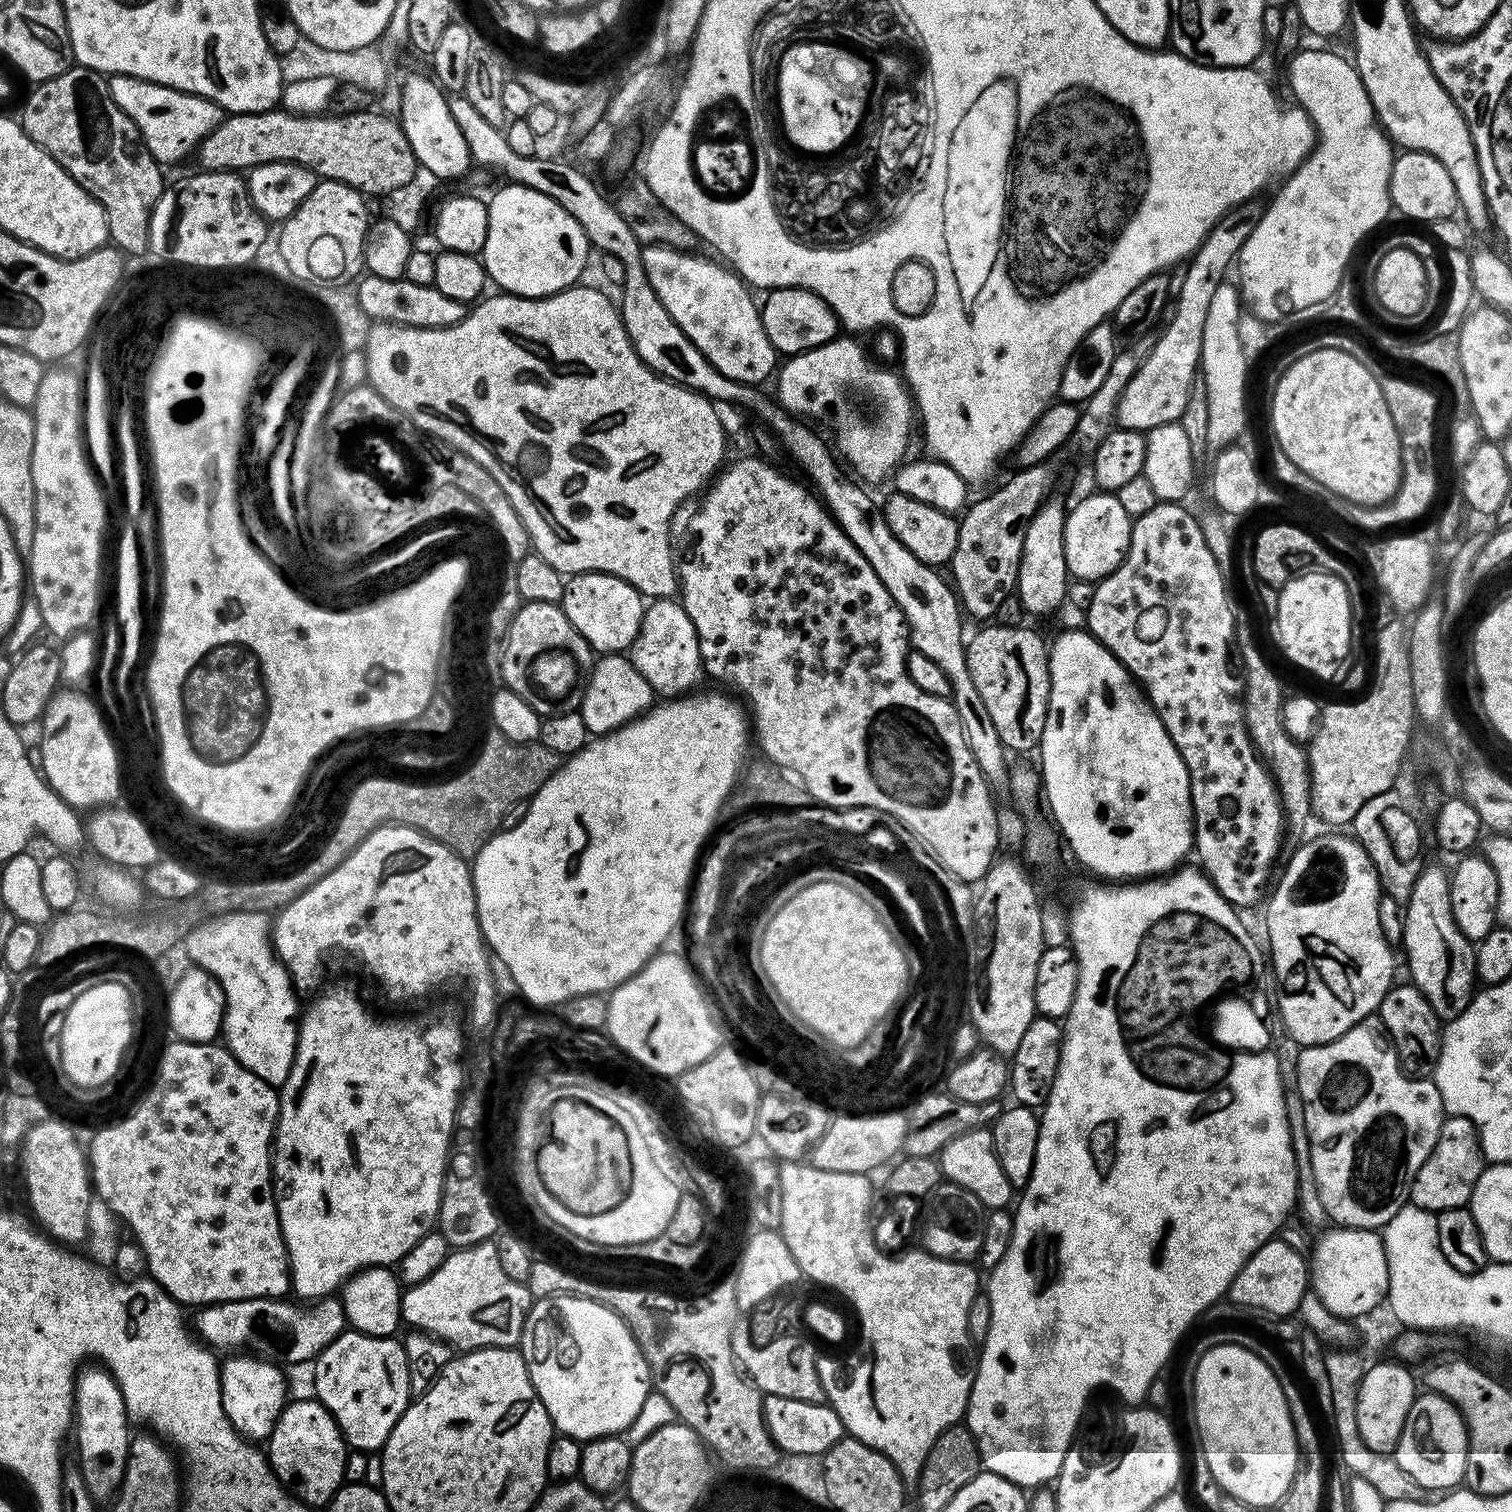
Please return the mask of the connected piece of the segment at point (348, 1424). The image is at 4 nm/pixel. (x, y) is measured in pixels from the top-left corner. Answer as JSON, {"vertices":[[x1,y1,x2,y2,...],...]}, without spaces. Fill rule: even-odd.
{"vertices":[[345,1330,330,1346,322,1349,314,1361,316,1367,315,1399,326,1406,336,1420,347,1447,369,1454,383,1449,390,1430,402,1418,413,1399,406,1350,391,1336,368,1336]]}

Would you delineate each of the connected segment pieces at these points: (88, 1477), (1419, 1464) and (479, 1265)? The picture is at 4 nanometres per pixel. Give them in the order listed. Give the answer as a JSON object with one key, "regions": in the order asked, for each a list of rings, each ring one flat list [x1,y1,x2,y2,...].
{"regions":[[[103,1366,88,1367,76,1377,74,1436,76,1432,76,1444,80,1447,80,1469,93,1500,108,1502,120,1491,120,1483,124,1480,130,1447,130,1421,127,1412,124,1411,120,1387,116,1385,112,1373]],[[1433,1391,1417,1395,1416,1401,1410,1406,1410,1414,1406,1414,1402,1434,1396,1443,1394,1455,1398,1466,1402,1466,1402,1470,1406,1470,1406,1474,1410,1474,1421,1489,1452,1490,1464,1479,1467,1452,1468,1428,1459,1409]],[[492,1240,449,1251,446,1262,430,1278,411,1285,400,1297,400,1315,405,1325,412,1324,408,1326,438,1337,456,1350,516,1348,529,1307,527,1287,502,1270]]]}

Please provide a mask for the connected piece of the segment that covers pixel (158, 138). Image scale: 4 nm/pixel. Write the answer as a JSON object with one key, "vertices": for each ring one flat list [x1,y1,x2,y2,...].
{"vertices":[[113,75,111,77,112,80,108,84,108,92,107,95,110,97,112,95,112,100,114,103,117,104,118,107,121,108,122,111,125,112,126,115,129,116,130,119,132,119,132,124,134,127,137,128,138,131,140,131,140,136,142,139,144,139,144,144,146,147,148,147,147,155,151,157,151,159,159,162,161,165,167,166,167,164,176,164,179,162,179,160,184,160,187,158,188,155,195,153,197,149,199,149,200,144,204,139,206,139,211,132,213,132,217,126,220,125,221,119,222,119,222,109,219,108,212,100,207,100,206,98,202,98,201,96,195,96,194,94,190,94,189,92,180,92,177,88,167,88,166,86,162,86,161,84,154,84,149,80,141,80,138,81,133,76,118,76]]}

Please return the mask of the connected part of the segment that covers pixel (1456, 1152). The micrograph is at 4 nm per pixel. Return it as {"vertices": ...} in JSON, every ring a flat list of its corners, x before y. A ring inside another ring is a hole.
{"vertices":[[1448,1116,1438,1134,1438,1142,1434,1146,1430,1158,1426,1158,1426,1162,1422,1162,1422,1170,1418,1170,1418,1174,1410,1186,1408,1198,1411,1207,1421,1208,1427,1212,1437,1214,1455,1208,1468,1208,1472,1203,1474,1186,1480,1175,1483,1174,1485,1167,1484,1152,1480,1148,1480,1135,1474,1126,1474,1122,1465,1116]]}

